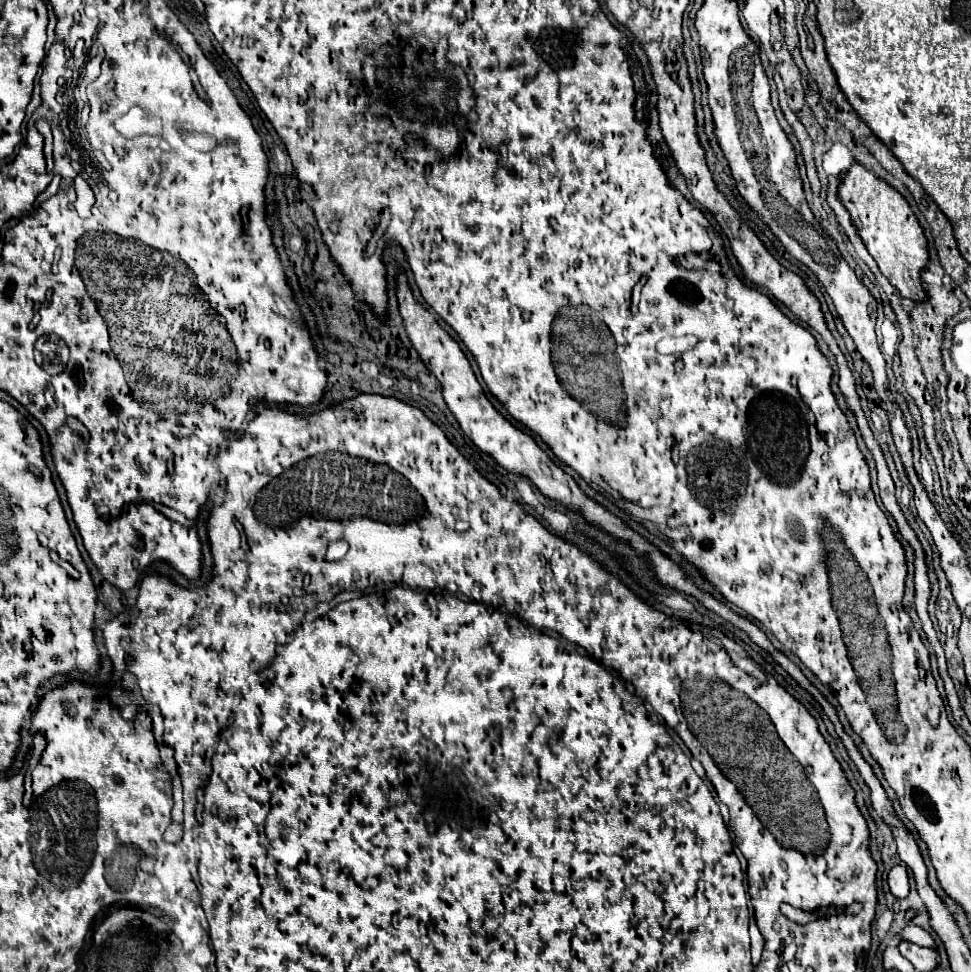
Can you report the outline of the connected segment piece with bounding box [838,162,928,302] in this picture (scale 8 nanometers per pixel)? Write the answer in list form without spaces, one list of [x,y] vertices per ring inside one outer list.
[[[852,162],[848,172],[840,178],[838,200],[850,212],[858,236],[862,238],[870,256],[876,260],[880,272],[890,280],[890,284],[900,292],[900,296],[910,298],[914,302],[926,298],[924,284],[920,280],[920,272],[928,264],[926,236],[906,198],[862,164]]]

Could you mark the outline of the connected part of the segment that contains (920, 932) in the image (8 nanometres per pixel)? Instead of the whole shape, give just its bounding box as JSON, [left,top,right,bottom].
[900,924,936,950]

